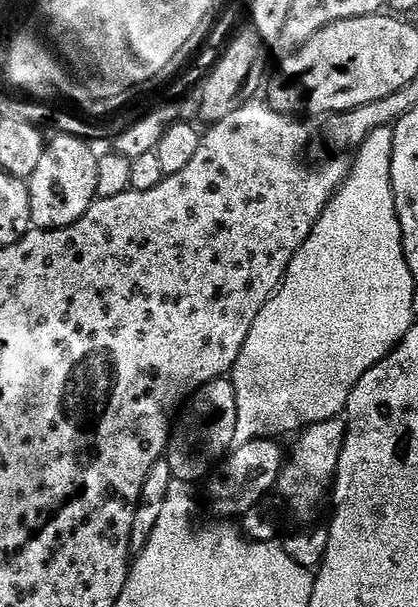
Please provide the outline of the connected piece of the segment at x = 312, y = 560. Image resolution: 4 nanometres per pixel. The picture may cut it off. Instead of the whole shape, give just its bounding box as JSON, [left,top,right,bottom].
[277,417,346,571]

